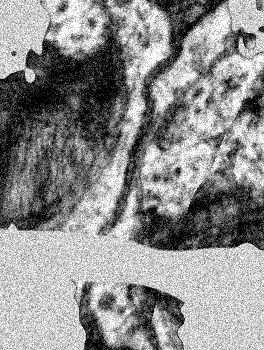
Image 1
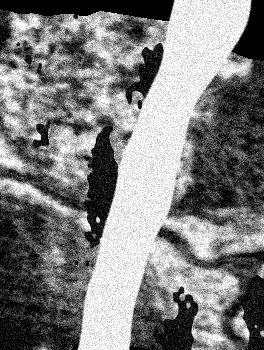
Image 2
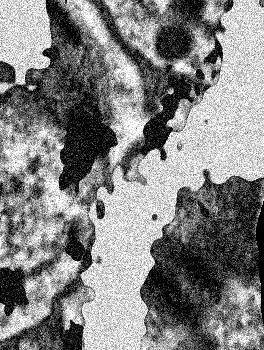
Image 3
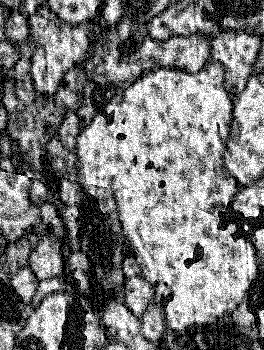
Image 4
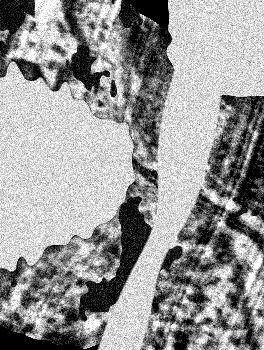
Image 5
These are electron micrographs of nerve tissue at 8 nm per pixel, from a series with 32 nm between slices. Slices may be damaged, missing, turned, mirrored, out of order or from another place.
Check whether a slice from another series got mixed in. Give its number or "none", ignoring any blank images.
4

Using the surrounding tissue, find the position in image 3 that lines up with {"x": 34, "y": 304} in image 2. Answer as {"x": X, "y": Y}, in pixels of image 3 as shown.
{"x": 215, "y": 242}

